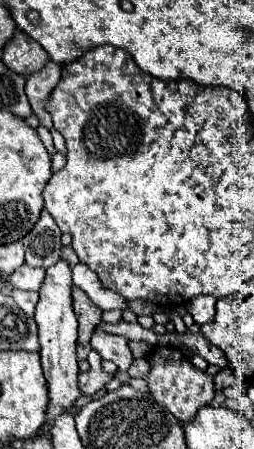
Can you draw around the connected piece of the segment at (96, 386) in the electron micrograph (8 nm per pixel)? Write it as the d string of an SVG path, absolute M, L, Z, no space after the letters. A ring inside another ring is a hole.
M92 350L88 354L88 362L90 362L90 370L88 372L80 372L80 388L86 396L92 396L94 392L98 392L100 388L104 388L114 376L112 374L106 374L102 370L102 358L98 356L96 350Z

